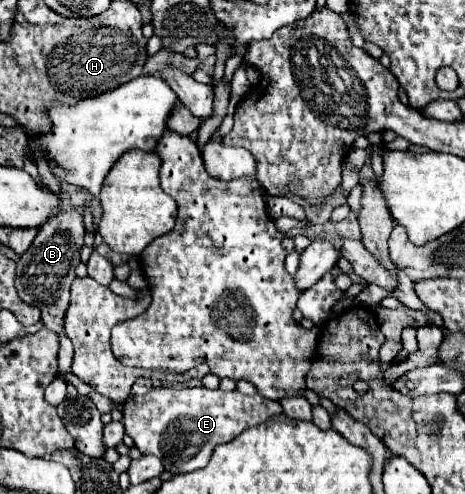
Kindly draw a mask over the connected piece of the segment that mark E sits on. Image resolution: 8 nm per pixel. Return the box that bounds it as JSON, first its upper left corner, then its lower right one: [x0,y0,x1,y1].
[124,387,282,475]

